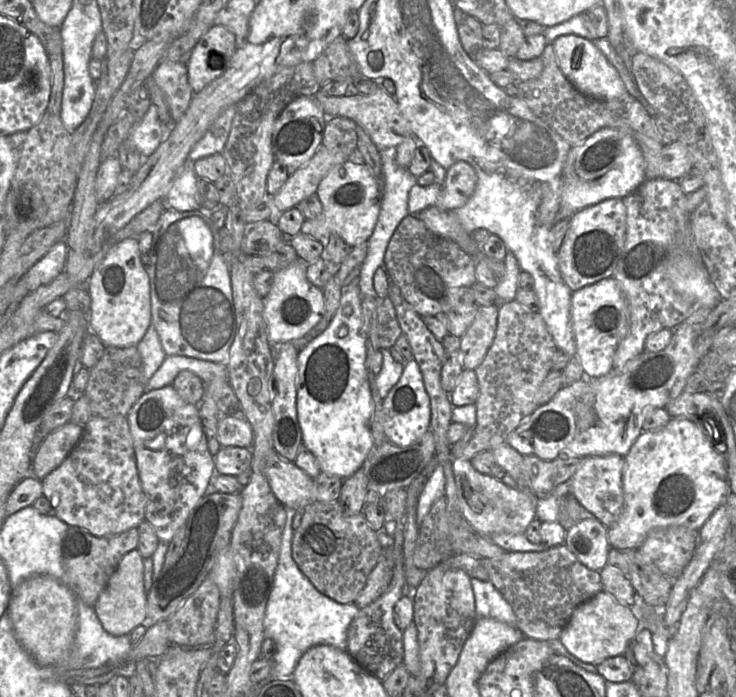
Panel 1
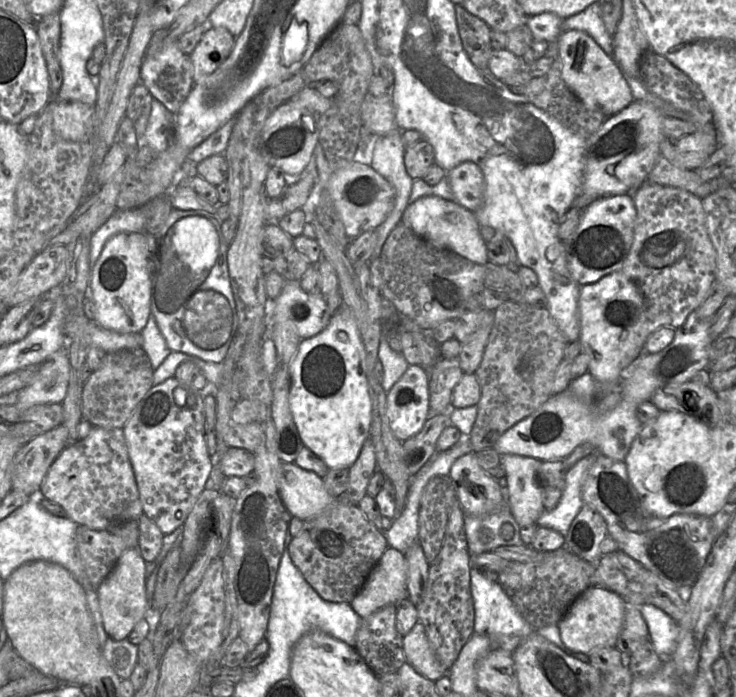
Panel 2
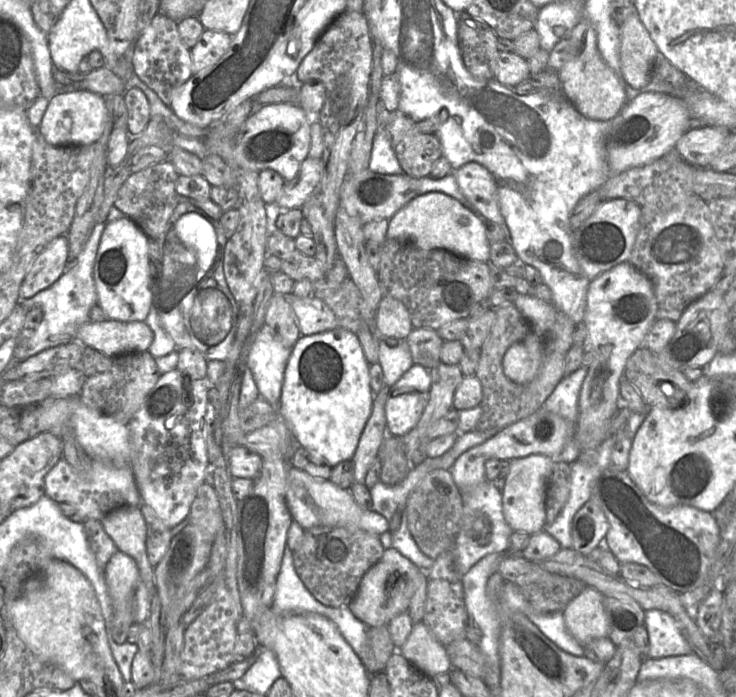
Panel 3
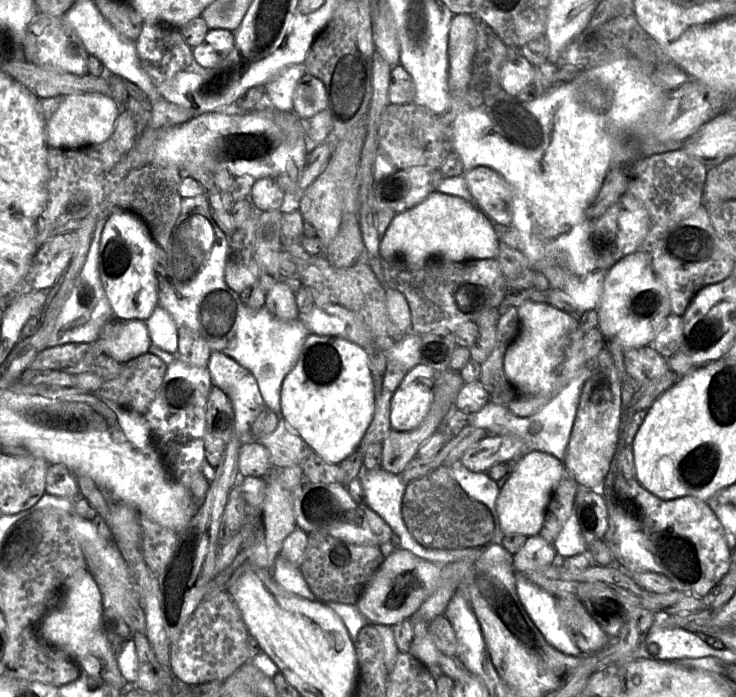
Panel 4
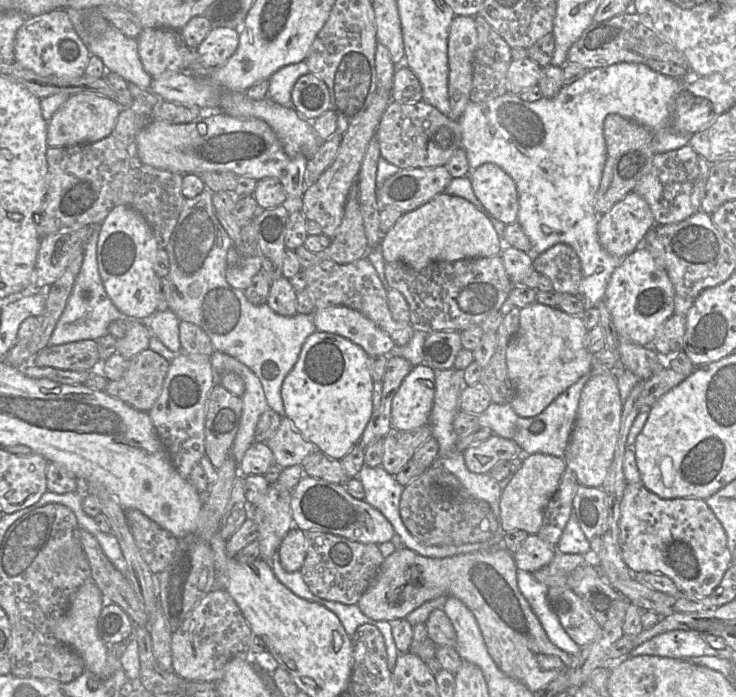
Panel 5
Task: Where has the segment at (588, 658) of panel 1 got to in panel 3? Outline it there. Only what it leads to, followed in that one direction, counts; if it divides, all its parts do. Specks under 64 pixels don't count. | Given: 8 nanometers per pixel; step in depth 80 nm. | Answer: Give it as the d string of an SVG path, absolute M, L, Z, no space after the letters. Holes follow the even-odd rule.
M586 587L563 611L567 631L581 645L593 639L609 637L604 598L596 589Z

